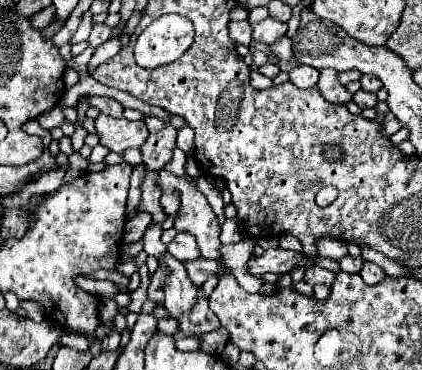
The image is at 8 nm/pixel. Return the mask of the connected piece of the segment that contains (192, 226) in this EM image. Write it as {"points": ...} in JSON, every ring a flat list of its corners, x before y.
{"points":[[159,171,161,189,171,189,181,193,181,207,175,219,177,231,187,231,197,239,197,247,201,257,205,259,221,259,221,227,217,215,209,207,205,195,189,181,179,179,167,171]]}

